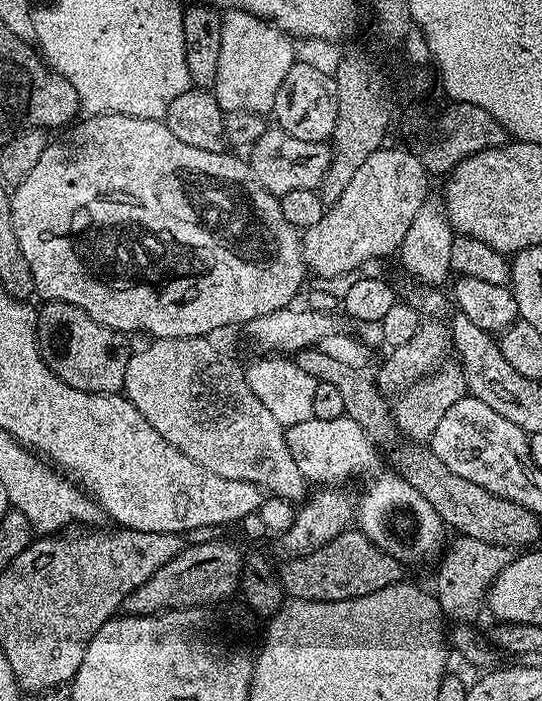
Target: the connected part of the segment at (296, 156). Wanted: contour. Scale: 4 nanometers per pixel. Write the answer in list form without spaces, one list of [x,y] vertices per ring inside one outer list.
[[[268,126],[265,127],[262,138],[252,144],[250,163],[258,182],[262,182],[266,190],[270,190],[279,198],[286,194],[286,190],[319,189],[333,155],[327,143],[305,142],[302,138],[294,138],[294,134],[286,134],[286,130],[279,126]]]

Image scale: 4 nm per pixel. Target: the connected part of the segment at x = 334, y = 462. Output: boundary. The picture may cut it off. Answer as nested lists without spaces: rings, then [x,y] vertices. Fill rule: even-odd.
[[[347,415],[330,418],[330,422],[310,419],[290,425],[286,428],[286,442],[304,479],[316,486],[343,485],[343,480],[348,480],[376,464],[377,445],[364,428]]]

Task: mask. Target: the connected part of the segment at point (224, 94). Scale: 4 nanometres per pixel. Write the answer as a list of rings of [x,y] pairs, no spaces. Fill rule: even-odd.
[[[228,10],[222,16],[222,50],[218,50],[218,78],[214,95],[225,112],[272,112],[274,98],[282,78],[290,74],[290,66],[297,63],[293,37],[249,12]]]

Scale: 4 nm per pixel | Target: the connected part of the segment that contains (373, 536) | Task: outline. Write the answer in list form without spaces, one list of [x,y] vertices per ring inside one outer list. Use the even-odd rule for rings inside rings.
[[[395,471],[380,472],[372,480],[372,485],[364,492],[354,508],[354,520],[359,531],[374,542],[386,554],[390,554],[405,566],[435,561],[445,547],[446,525],[440,515],[426,502],[410,482],[406,482]],[[360,523],[360,524],[359,524]]]

